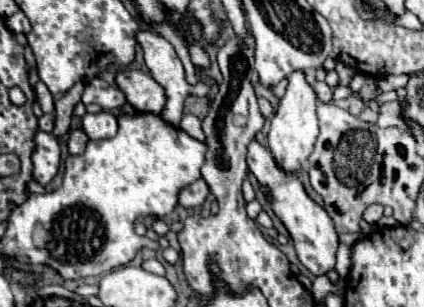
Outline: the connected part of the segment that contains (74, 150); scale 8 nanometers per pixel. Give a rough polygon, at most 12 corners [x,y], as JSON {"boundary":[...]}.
{"boundary":[[83,130],[69,132],[69,152],[81,154],[89,142]]}

